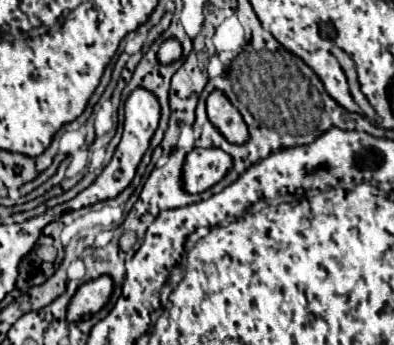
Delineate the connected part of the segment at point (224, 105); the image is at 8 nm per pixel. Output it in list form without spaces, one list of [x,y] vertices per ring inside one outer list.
[[[213,90],[207,98],[207,116],[213,126],[233,144],[245,144],[249,140],[249,128],[239,114],[239,110],[231,104],[231,100],[221,92]]]

